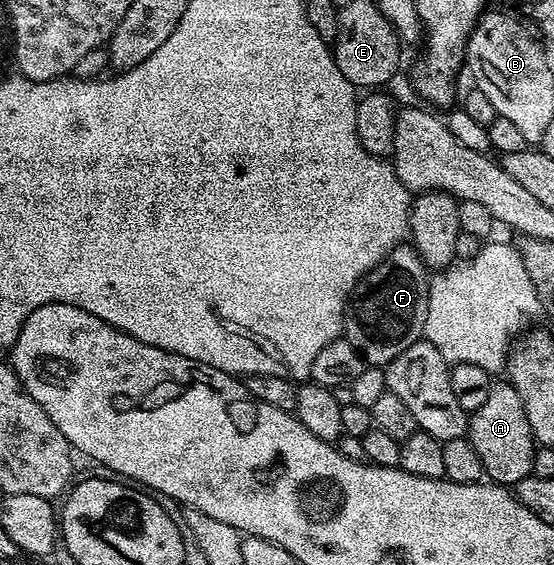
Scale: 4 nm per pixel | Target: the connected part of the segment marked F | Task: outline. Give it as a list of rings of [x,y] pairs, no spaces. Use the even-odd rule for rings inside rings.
[[[402,243],[361,278],[345,310],[344,340],[361,352],[366,366],[384,367],[411,343],[422,340],[429,314],[427,270],[412,244]]]

